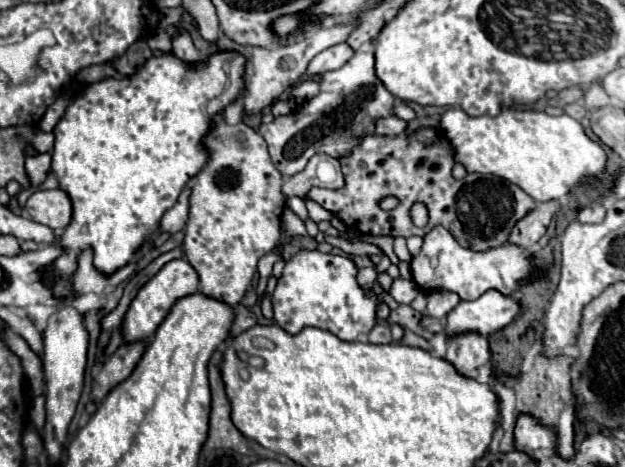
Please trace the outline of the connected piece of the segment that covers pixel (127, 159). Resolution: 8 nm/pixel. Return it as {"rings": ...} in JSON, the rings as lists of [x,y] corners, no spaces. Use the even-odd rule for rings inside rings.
{"rings":[[[219,52],[195,70],[189,70],[173,54],[161,54],[149,58],[129,80],[109,78],[89,84],[87,90],[69,104],[65,116],[55,126],[51,162],[61,190],[69,192],[73,202],[73,222],[59,238],[65,254],[51,266],[51,272],[59,276],[55,284],[57,296],[67,296],[71,292],[71,274],[77,270],[77,256],[83,248],[91,246],[95,250],[95,266],[105,274],[113,274],[133,260],[143,242],[153,238],[161,216],[177,202],[183,186],[207,162],[207,150],[201,138],[211,128],[213,116],[237,100],[239,90],[243,90],[243,72],[245,58],[237,52]]]}

